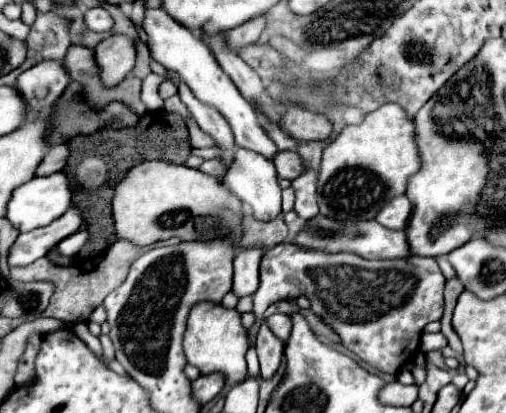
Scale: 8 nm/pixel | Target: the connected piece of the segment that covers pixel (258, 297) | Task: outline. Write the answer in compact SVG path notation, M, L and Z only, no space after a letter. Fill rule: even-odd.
M279 243L263 253L261 283L253 295L255 323L247 337L251 347L255 347L255 335L263 323L263 313L271 303L309 295L311 311L339 335L349 351L381 373L397 375L401 367L411 363L419 353L423 327L441 319L443 287L445 277L433 257L409 255L403 259L367 261L351 253L325 255L291 243ZM321 273L327 281L323 279L323 283L317 285L317 275Z

